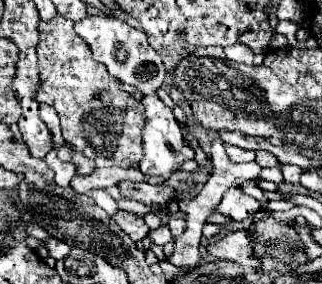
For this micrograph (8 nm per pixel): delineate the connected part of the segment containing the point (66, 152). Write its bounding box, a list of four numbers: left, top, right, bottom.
[46,146,76,188]

